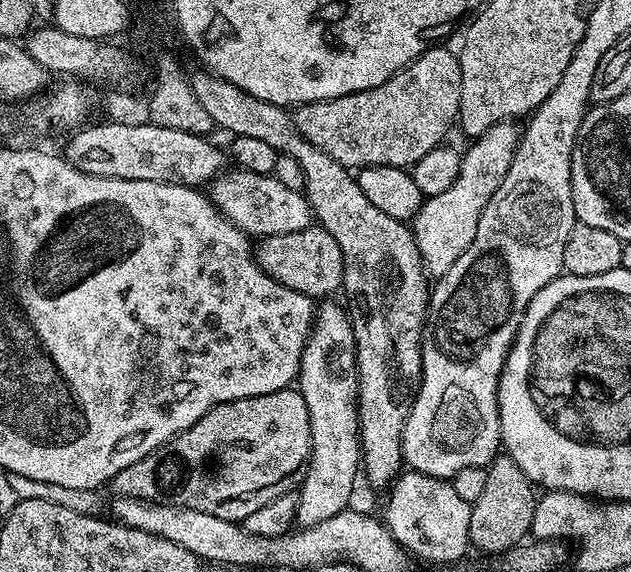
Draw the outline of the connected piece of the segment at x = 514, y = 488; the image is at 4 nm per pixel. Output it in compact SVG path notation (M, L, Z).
M505 453L499 454L485 470L487 477L484 489L470 508L470 547L473 550L487 551L490 555L498 551L498 555L517 547L530 535L536 487L524 469L520 469L520 465L516 465L516 461L512 461Z

